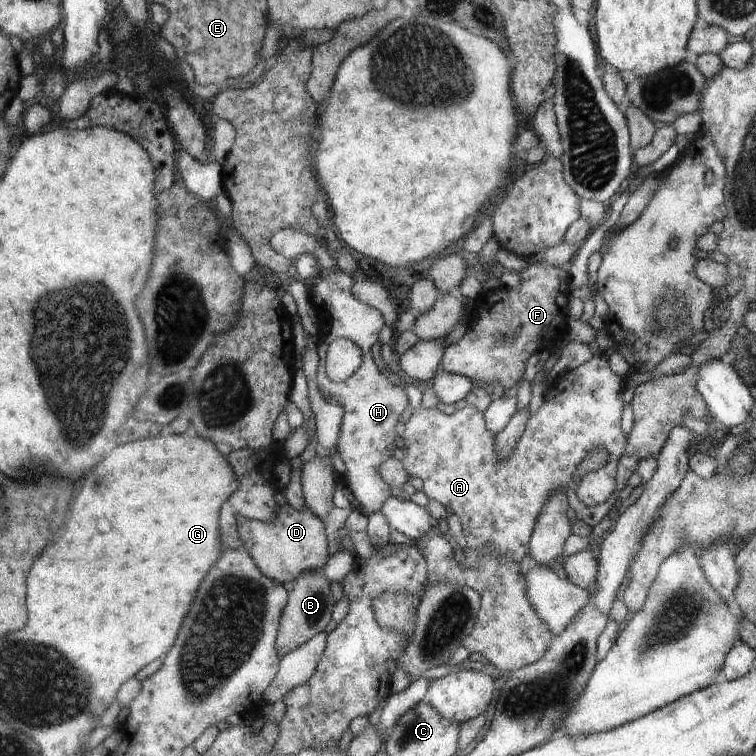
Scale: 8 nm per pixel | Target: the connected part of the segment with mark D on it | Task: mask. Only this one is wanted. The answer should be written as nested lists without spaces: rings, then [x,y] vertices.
[[[287,504],[277,512],[277,520],[263,522],[240,515],[238,526],[241,538],[261,572],[279,584],[290,587],[303,572],[323,571],[329,564],[331,555],[327,550],[325,522],[309,508],[299,512]]]

